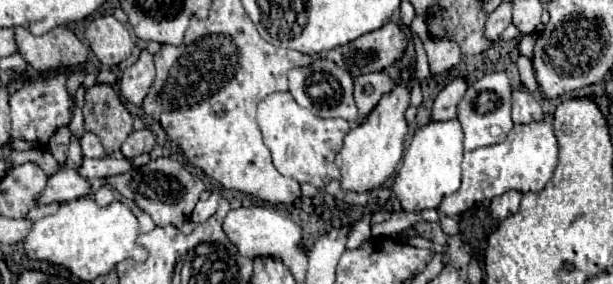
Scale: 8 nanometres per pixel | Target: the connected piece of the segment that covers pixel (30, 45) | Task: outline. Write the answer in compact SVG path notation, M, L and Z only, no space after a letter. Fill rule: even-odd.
M18 26L16 44L22 58L38 72L80 66L88 58L88 48L64 26L52 28L42 36L34 36L30 30Z

